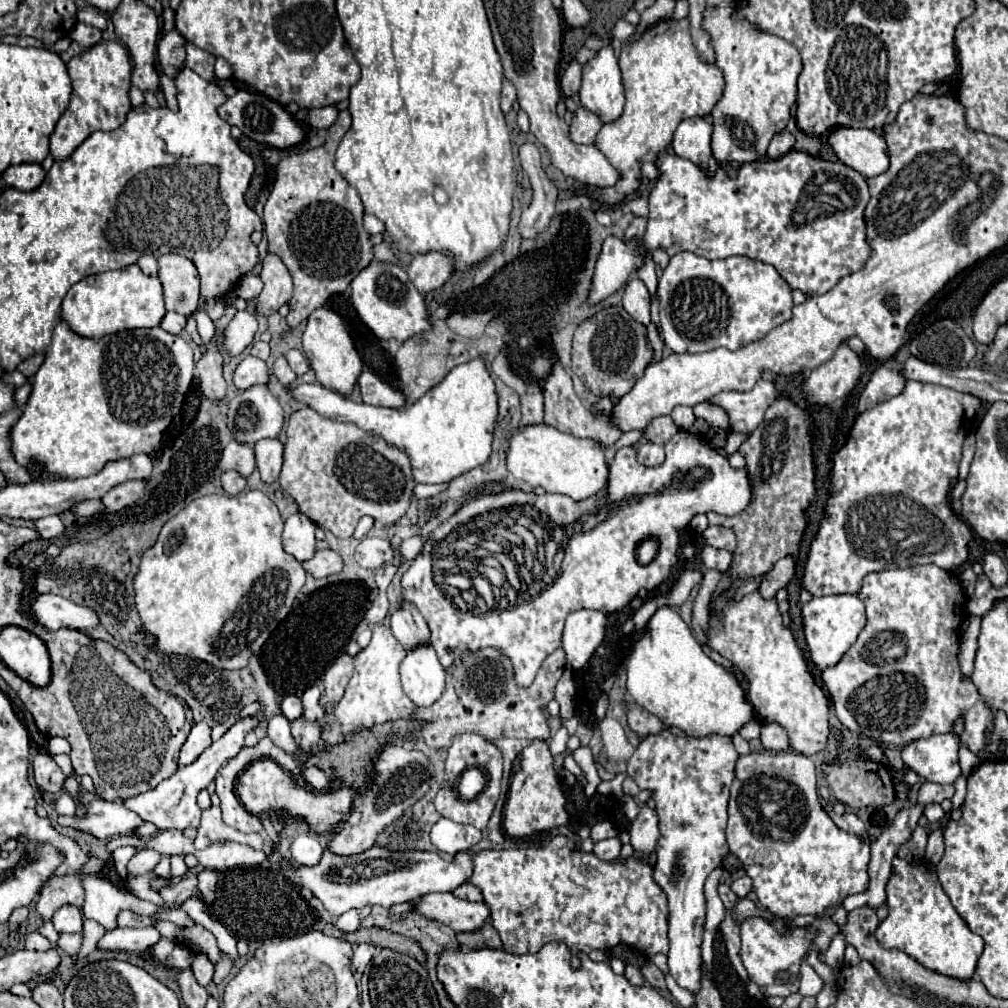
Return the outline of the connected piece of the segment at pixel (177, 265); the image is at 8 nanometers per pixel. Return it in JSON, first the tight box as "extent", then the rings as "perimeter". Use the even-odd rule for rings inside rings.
{"extent":[158,253,198,315],"perimeter":[[[178,253],[158,257],[160,283],[164,287],[164,301],[168,311],[188,315],[198,305],[198,271],[194,263]]]}

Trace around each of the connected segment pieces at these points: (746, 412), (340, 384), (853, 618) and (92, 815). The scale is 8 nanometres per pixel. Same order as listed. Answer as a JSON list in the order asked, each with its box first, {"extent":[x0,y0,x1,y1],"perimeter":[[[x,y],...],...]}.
[{"extent":[708,379,776,433],"perimeter":[[[760,379],[752,391],[738,393],[738,391],[722,391],[708,399],[710,405],[720,405],[730,419],[730,429],[734,433],[750,433],[754,431],[762,419],[764,411],[776,399],[774,383]]]},{"extent":[302,307,362,397],"perimeter":[[[320,307],[310,313],[308,325],[304,329],[302,345],[304,345],[304,353],[310,361],[310,369],[316,373],[318,383],[344,397],[352,395],[354,385],[362,373],[362,359],[354,349],[354,341],[350,337],[348,325],[334,311]]]},{"extent":[802,595,866,669],"perimeter":[[[858,595],[812,597],[812,601],[802,605],[802,621],[810,659],[816,663],[818,669],[826,669],[840,661],[840,657],[854,645],[858,633],[866,625],[864,603],[860,601]]]},{"extent":[58,799,144,841],"perimeter":[[[96,799],[88,805],[84,817],[58,817],[58,823],[64,827],[76,827],[106,841],[118,835],[134,833],[134,829],[144,825],[144,819],[124,807],[122,801]]]}]

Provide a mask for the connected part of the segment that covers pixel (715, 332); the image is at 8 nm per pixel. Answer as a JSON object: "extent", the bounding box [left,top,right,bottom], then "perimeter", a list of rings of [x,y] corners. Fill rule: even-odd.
{"extent":[658,251,794,353],"perimeter":[[[688,251],[670,259],[658,279],[658,297],[662,337],[674,353],[700,353],[718,347],[736,351],[790,321],[794,307],[788,283],[772,265],[750,257],[712,261]]]}

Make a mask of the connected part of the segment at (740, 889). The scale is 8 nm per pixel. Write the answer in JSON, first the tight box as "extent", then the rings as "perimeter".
{"extent":[732,877,752,897],"perimeter":[[[740,877],[732,883],[732,891],[738,895],[738,897],[748,897],[750,891],[752,891],[752,879],[750,877]]]}

